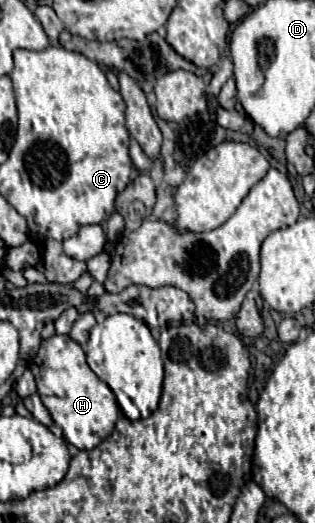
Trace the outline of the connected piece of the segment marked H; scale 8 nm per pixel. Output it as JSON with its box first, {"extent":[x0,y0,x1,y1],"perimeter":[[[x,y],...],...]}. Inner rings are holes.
{"extent":[31,334,119,450],"perimeter":[[[55,334],[41,342],[37,356],[31,360],[31,372],[37,380],[39,396],[53,422],[63,430],[63,438],[79,450],[93,450],[115,428],[119,406],[111,388],[101,382],[85,362],[83,348],[69,334]]]}

